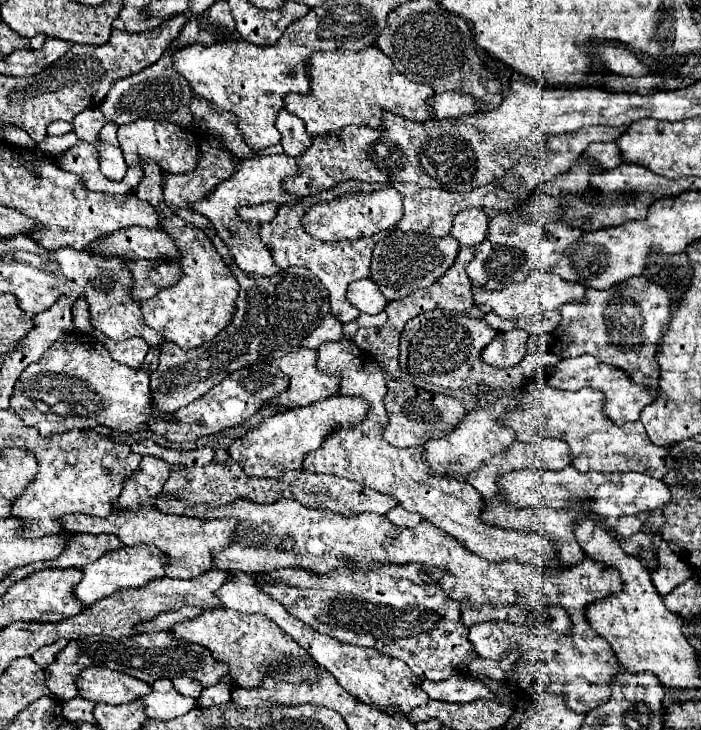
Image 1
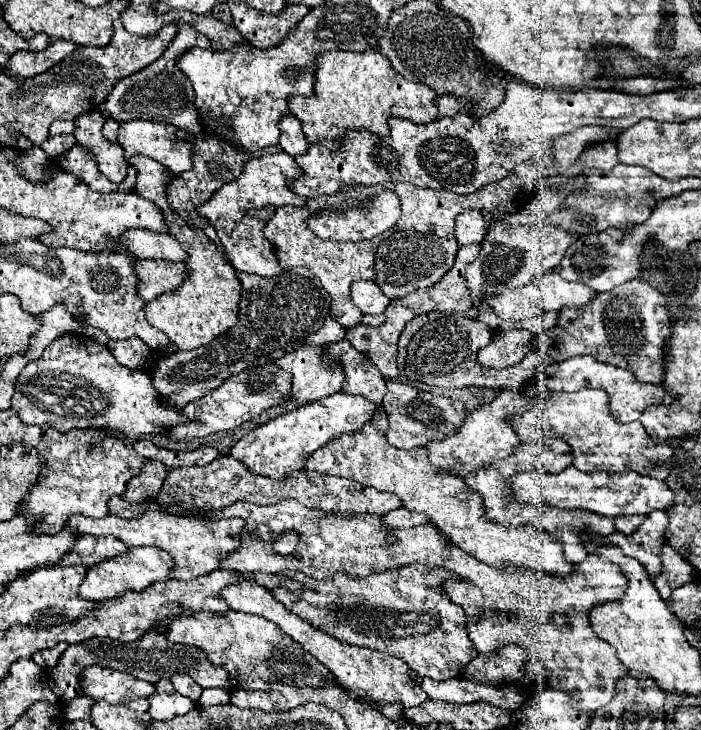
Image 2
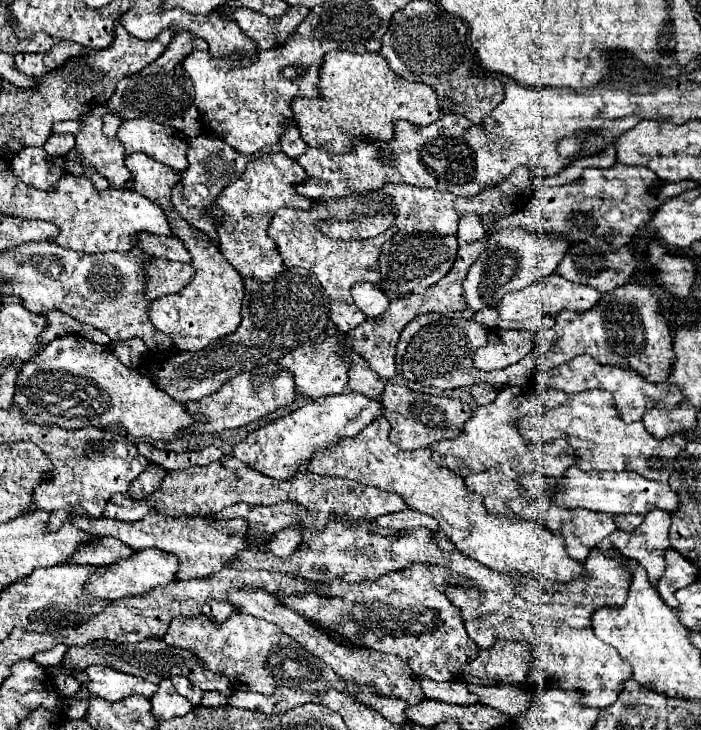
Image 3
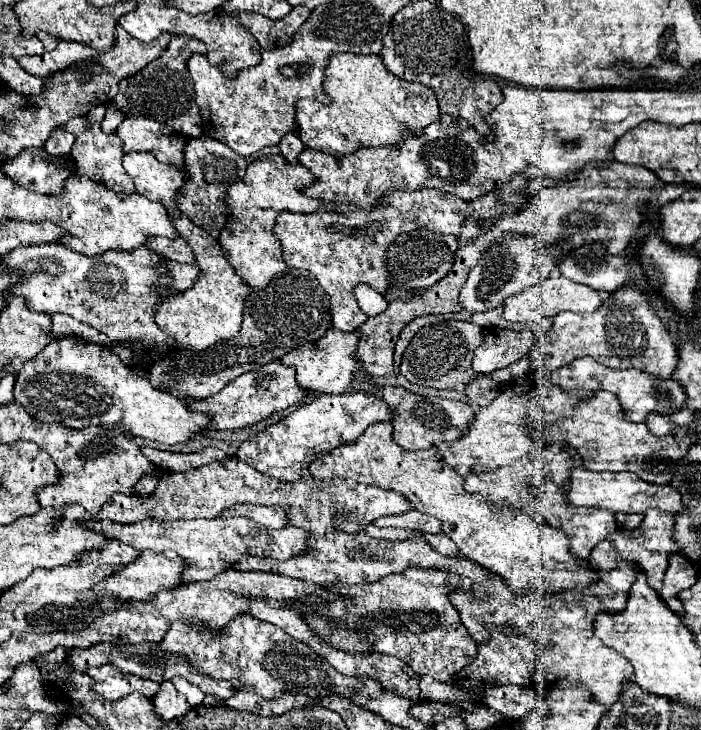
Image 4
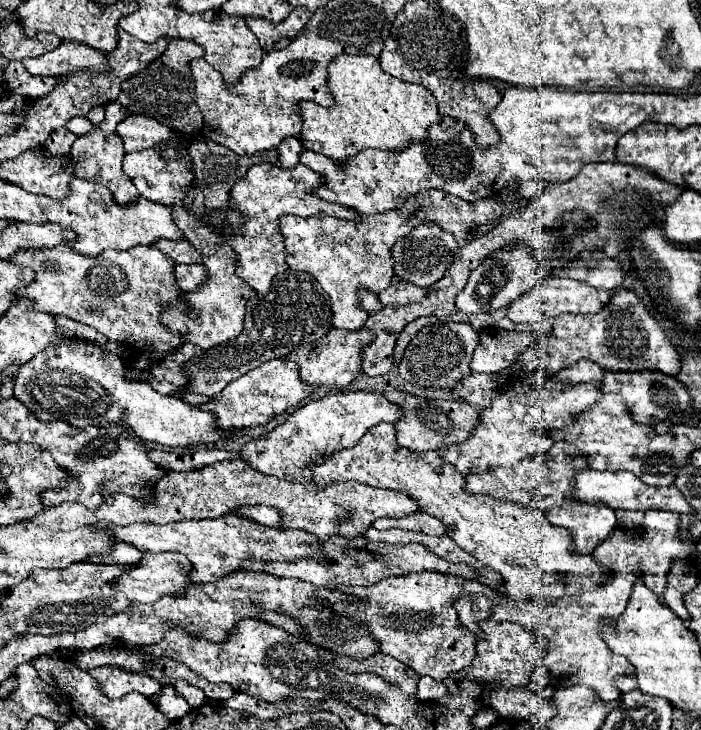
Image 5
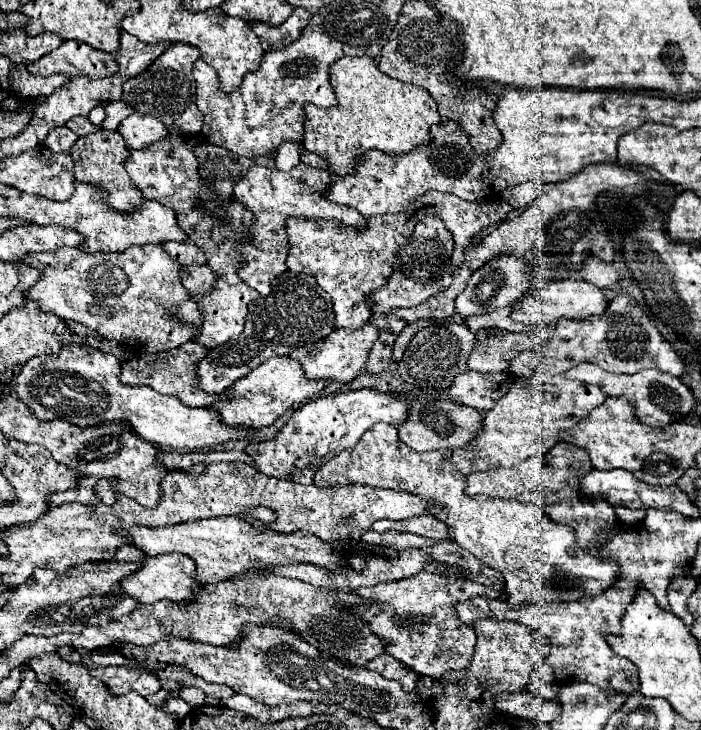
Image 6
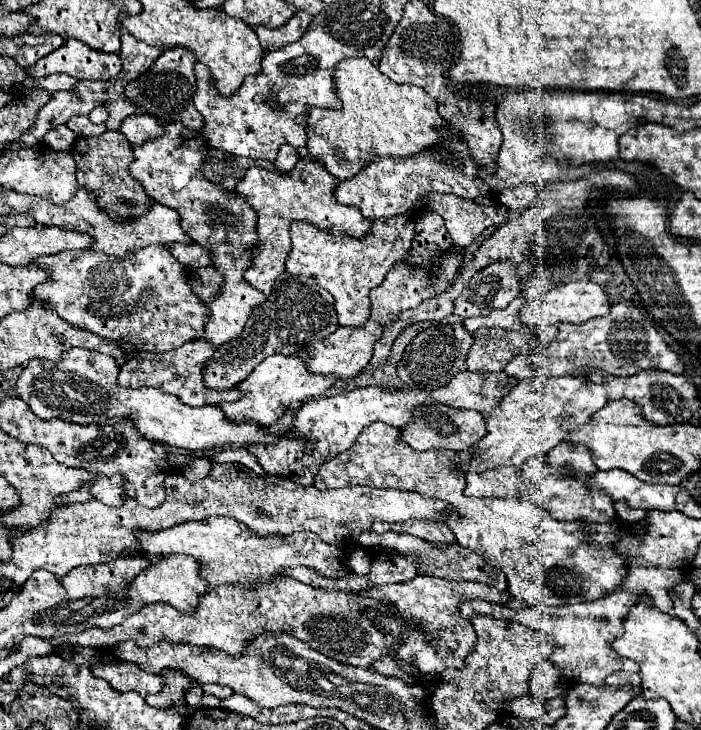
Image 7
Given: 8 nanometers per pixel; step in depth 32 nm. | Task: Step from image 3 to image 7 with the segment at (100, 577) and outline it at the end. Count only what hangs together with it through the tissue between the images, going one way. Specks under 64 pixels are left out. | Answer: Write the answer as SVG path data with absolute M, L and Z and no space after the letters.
M166 554L156 562L150 562L148 568L144 568L134 580L128 582L128 592L138 594L144 602L154 604L154 602L168 602L178 610L190 612L196 608L200 594L204 594L210 584L206 580L202 580L198 576L198 564L192 556L184 556L184 554Z

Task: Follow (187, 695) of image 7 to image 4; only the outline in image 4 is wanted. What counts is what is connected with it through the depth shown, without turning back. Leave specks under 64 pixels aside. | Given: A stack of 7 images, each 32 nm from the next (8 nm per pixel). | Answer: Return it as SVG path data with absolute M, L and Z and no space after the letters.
M172 678L172 684L174 684L174 688L196 708L196 706L200 706L202 704L202 700L204 700L204 692L200 690L200 688L196 688L194 684L190 684L188 680L184 680L184 678Z

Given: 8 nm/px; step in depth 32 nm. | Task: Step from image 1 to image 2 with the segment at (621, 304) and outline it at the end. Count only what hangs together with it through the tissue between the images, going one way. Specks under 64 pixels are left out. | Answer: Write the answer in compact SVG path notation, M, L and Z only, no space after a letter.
M640 282L640 294L626 290L626 286L614 292L596 292L594 300L584 306L564 306L560 320L552 328L548 338L548 356L556 362L590 354L604 364L630 370L640 382L660 384L662 354L670 332L670 318L666 308L666 296L654 286Z

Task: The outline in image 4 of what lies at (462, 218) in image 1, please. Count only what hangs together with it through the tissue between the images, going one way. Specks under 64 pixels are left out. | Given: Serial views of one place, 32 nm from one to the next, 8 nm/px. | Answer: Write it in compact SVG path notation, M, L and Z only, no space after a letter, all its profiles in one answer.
M466 218L462 228L460 228L460 240L462 242L470 242L470 240L478 238L480 234L482 234L482 228L480 228L478 220L476 218Z

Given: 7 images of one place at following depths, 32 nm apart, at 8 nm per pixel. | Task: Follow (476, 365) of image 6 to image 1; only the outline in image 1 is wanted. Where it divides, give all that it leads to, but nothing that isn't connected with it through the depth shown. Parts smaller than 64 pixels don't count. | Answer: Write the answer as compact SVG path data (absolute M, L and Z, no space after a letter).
M518 328L510 332L498 332L494 340L484 348L482 360L496 368L516 366L526 354L526 338L528 334Z

